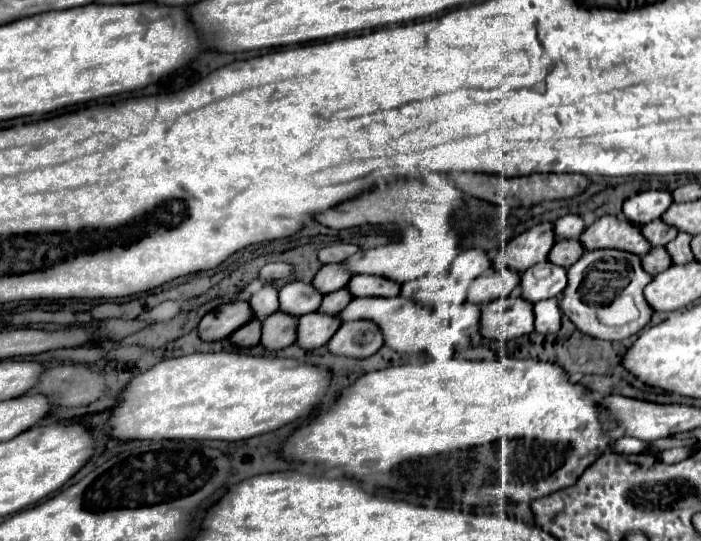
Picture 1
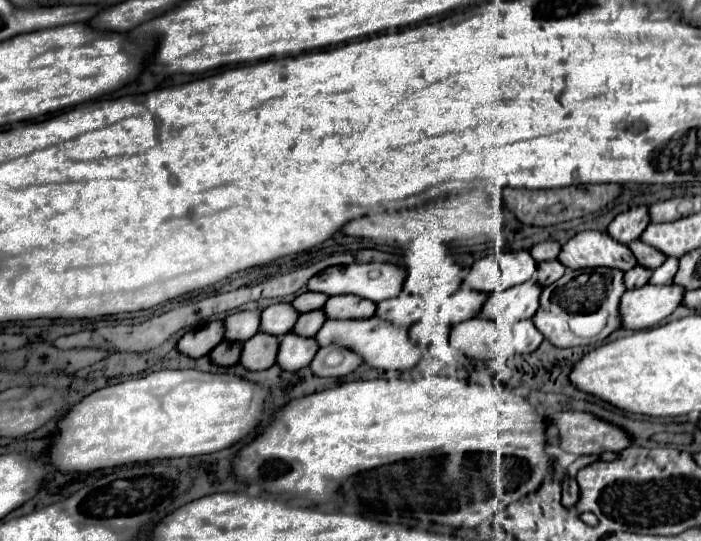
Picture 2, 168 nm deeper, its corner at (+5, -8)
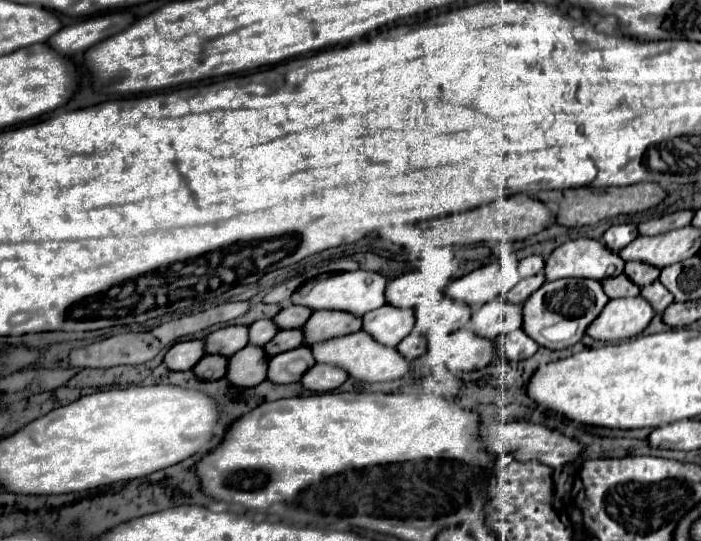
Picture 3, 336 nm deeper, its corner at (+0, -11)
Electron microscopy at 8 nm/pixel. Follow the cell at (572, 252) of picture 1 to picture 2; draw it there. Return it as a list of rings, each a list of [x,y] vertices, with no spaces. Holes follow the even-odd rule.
[[[559,260],[539,264],[537,266],[537,284],[547,286],[547,284],[559,280],[563,274],[565,274],[565,268],[563,268],[563,264],[559,264]]]

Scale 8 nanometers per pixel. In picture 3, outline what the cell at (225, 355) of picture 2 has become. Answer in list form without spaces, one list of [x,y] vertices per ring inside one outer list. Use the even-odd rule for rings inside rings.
[[[204,355],[194,367],[194,373],[204,381],[222,379],[226,371],[228,371],[228,359],[222,355]]]

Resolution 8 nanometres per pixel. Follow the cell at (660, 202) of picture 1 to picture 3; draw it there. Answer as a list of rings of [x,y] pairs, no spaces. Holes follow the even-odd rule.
[[[622,223],[622,225],[612,225],[604,233],[604,243],[612,251],[624,249],[628,243],[632,243],[638,237],[638,229],[634,223]]]

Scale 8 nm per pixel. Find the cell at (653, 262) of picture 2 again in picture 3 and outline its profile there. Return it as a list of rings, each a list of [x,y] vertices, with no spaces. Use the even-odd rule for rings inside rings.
[[[632,261],[626,263],[626,275],[640,287],[656,281],[660,277],[660,269],[652,267],[650,263],[640,263],[640,261]]]

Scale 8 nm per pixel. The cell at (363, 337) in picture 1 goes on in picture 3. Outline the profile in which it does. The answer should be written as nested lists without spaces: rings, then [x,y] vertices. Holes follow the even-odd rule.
[[[316,363],[312,369],[308,369],[302,377],[302,385],[310,391],[334,391],[348,379],[348,373],[332,363]]]

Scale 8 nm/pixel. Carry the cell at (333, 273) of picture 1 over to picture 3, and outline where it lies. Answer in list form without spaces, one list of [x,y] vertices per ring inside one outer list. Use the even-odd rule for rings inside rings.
[[[290,305],[290,307],[282,309],[282,311],[274,317],[274,321],[278,323],[278,327],[290,329],[290,327],[302,327],[302,325],[308,321],[310,315],[312,315],[312,309],[308,309],[308,307],[304,307],[304,305]]]

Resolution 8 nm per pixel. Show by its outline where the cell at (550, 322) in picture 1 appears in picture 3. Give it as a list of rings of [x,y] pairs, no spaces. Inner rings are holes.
[[[520,329],[500,337],[498,351],[508,361],[520,361],[520,359],[532,357],[538,351],[538,343],[530,335],[524,335],[524,331]]]

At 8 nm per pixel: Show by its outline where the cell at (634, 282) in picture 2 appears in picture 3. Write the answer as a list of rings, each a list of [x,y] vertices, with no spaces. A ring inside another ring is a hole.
[[[626,275],[604,279],[604,291],[606,291],[606,295],[610,299],[616,299],[616,297],[636,297],[636,295],[640,295],[640,287],[636,287],[636,283],[632,283]]]

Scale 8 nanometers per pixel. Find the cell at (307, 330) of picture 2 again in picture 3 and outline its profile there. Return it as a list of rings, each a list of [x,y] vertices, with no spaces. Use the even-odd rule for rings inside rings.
[[[282,329],[274,339],[272,343],[266,343],[264,345],[264,351],[266,355],[274,357],[278,353],[284,353],[284,351],[290,351],[290,349],[296,349],[304,345],[304,331],[302,329]]]

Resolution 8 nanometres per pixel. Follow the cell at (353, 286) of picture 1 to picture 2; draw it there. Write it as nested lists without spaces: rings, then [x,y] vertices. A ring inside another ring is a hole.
[[[331,296],[323,306],[323,314],[327,320],[363,320],[375,314],[375,302],[359,296]]]

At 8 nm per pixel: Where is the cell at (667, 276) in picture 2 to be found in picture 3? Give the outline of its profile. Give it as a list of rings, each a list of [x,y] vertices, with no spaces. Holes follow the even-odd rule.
[[[660,281],[650,283],[648,287],[642,287],[642,293],[640,293],[640,295],[642,295],[644,299],[648,299],[658,313],[664,313],[664,309],[674,301],[674,299],[672,299],[672,293],[670,293],[666,287],[662,287]]]

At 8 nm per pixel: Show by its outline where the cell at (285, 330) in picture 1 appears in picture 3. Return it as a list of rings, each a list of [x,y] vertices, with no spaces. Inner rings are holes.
[[[246,345],[228,361],[226,379],[238,387],[254,387],[268,375],[268,355],[262,347]]]

